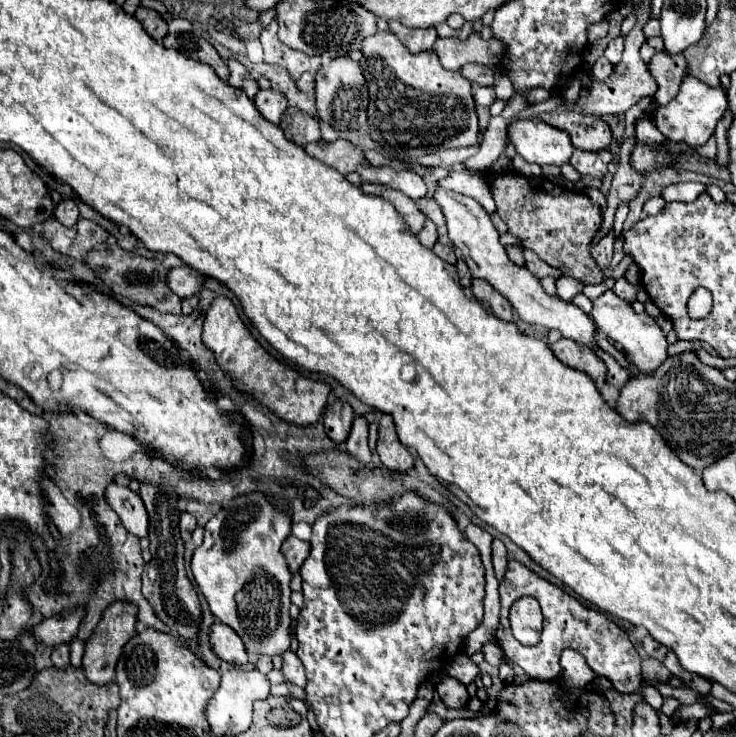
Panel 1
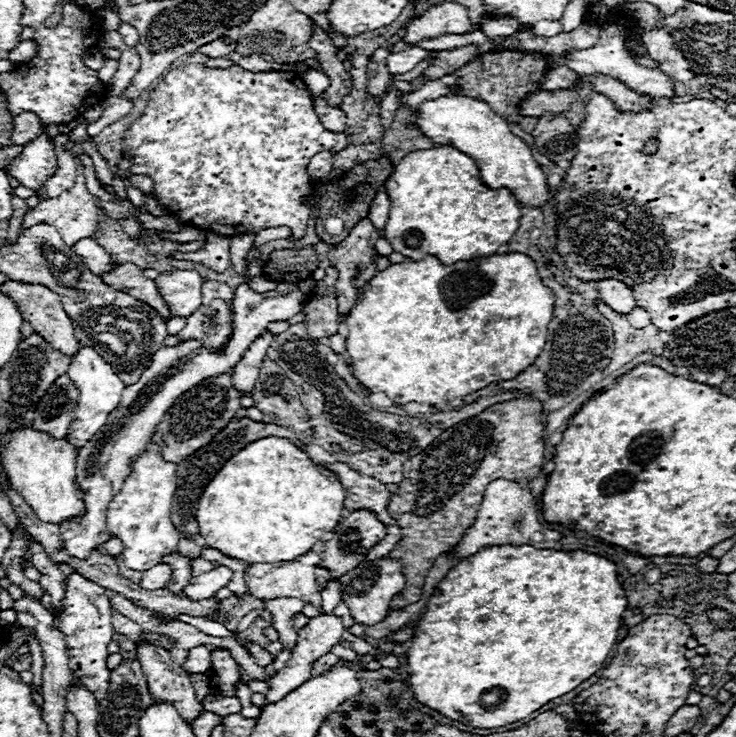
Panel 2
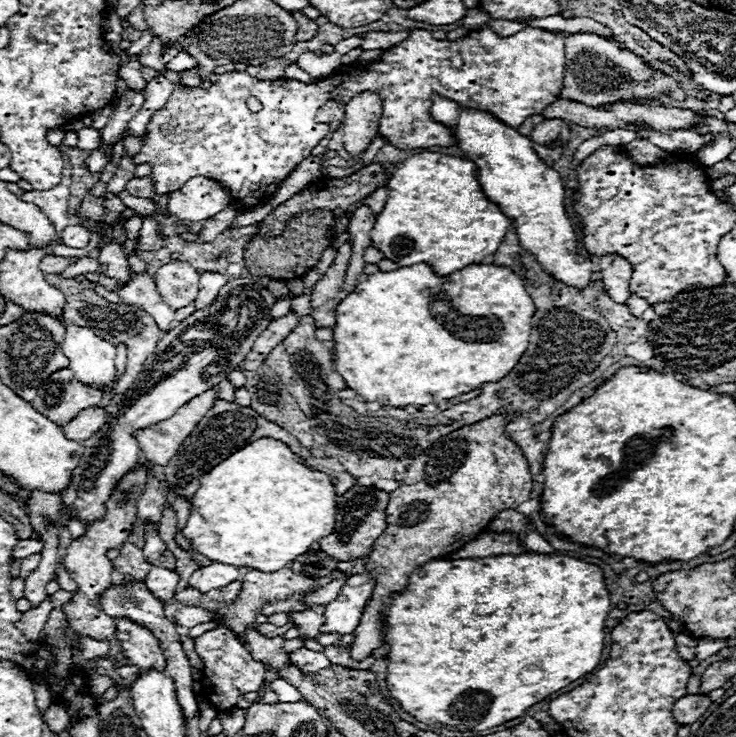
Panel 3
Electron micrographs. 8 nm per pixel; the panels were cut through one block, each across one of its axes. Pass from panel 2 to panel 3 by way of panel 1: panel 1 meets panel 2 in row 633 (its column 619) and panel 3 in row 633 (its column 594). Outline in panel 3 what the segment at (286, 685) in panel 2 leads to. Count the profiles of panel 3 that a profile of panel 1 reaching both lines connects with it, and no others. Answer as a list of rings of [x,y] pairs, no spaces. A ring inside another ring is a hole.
[[[304,610],[304,612],[294,612],[292,614],[292,622],[296,624],[296,628],[300,630],[300,640],[304,638],[316,638],[320,636],[320,628],[324,626],[326,618],[320,614],[320,612],[314,612],[314,610]]]

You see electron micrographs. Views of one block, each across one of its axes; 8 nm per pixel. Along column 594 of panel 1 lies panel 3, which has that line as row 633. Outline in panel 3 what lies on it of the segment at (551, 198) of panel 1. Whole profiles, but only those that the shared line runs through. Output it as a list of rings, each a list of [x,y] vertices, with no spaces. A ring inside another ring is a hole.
[[[288,622],[286,626],[282,626],[282,628],[272,626],[272,624],[258,624],[258,632],[262,632],[264,636],[270,636],[270,638],[274,638],[274,636],[284,636],[284,632],[286,632],[288,628],[292,628],[290,622]],[[214,628],[214,630],[198,636],[194,640],[194,648],[204,662],[204,670],[202,670],[204,694],[208,698],[208,702],[220,712],[234,708],[236,702],[240,700],[240,696],[244,696],[248,692],[258,692],[264,686],[264,680],[270,678],[270,674],[272,674],[272,668],[256,662],[250,656],[248,648],[228,628]]]

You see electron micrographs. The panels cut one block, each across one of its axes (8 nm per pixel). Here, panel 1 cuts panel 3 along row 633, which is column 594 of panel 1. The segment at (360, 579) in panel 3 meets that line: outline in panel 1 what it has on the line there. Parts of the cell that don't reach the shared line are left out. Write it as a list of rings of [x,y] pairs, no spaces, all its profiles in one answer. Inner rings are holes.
[[[436,188],[434,198],[442,206],[442,212],[446,216],[448,236],[450,236],[452,244],[462,252],[462,258],[466,260],[470,274],[474,278],[482,278],[482,280],[490,282],[490,286],[494,286],[494,290],[498,290],[512,304],[512,308],[518,312],[518,316],[524,322],[534,324],[534,326],[544,326],[548,330],[558,330],[564,338],[570,338],[570,340],[590,348],[592,352],[596,348],[600,348],[594,338],[594,332],[596,332],[594,320],[576,304],[562,302],[556,296],[550,296],[542,288],[540,280],[528,268],[516,266],[508,258],[504,246],[498,240],[498,232],[490,222],[488,212],[478,202],[474,202],[472,198],[468,198],[464,194],[454,194],[454,192],[448,192],[442,188]]]

